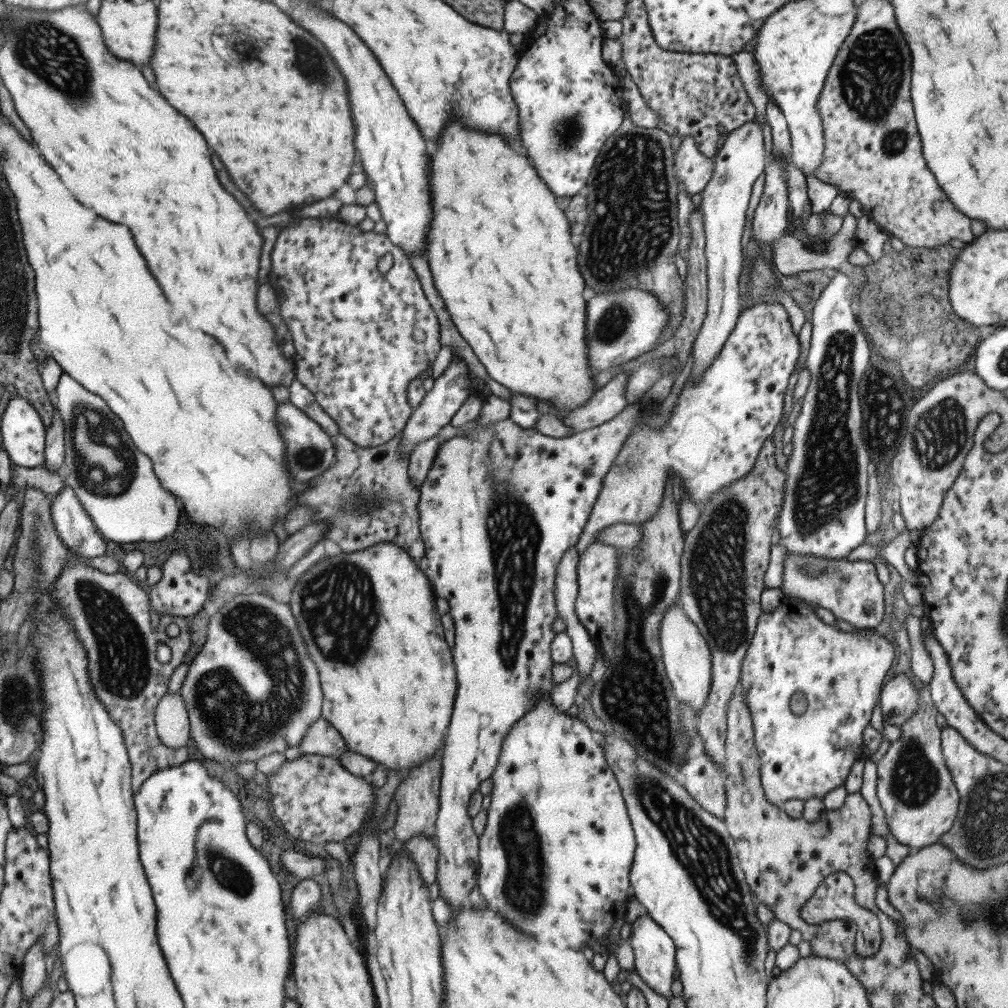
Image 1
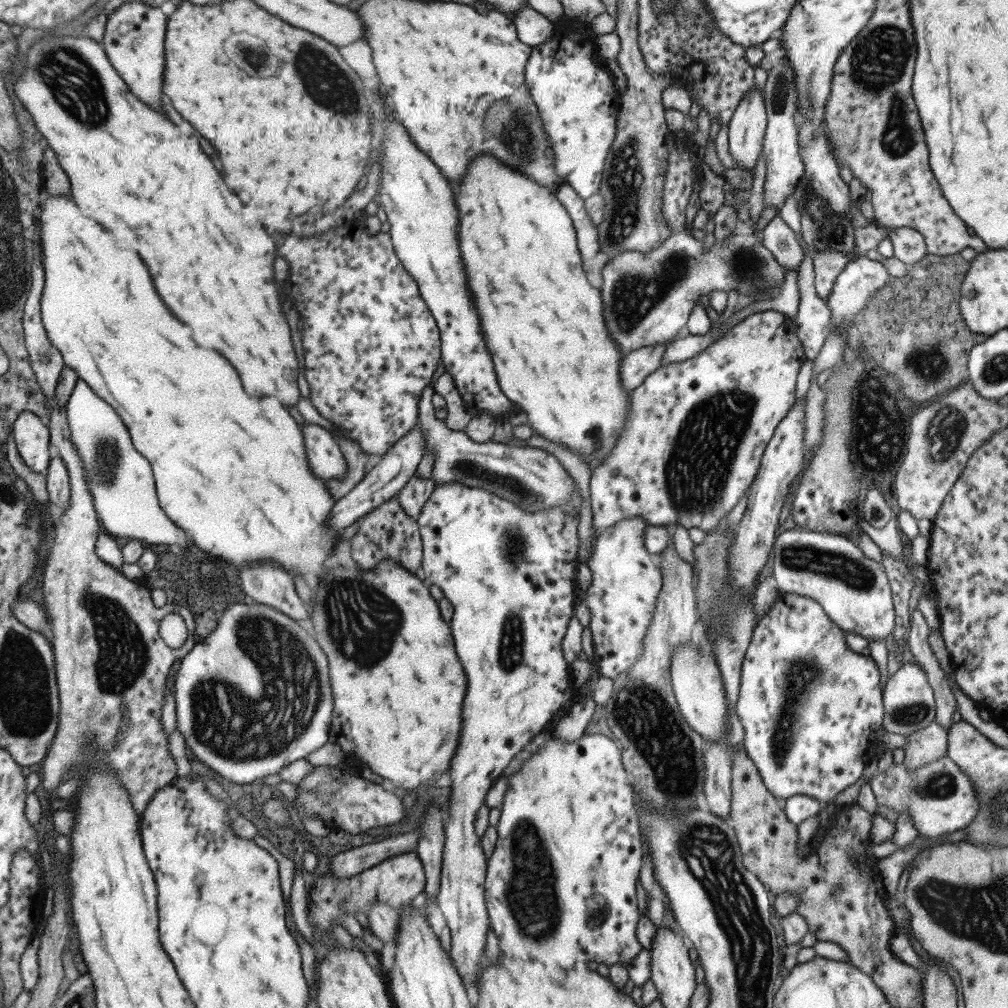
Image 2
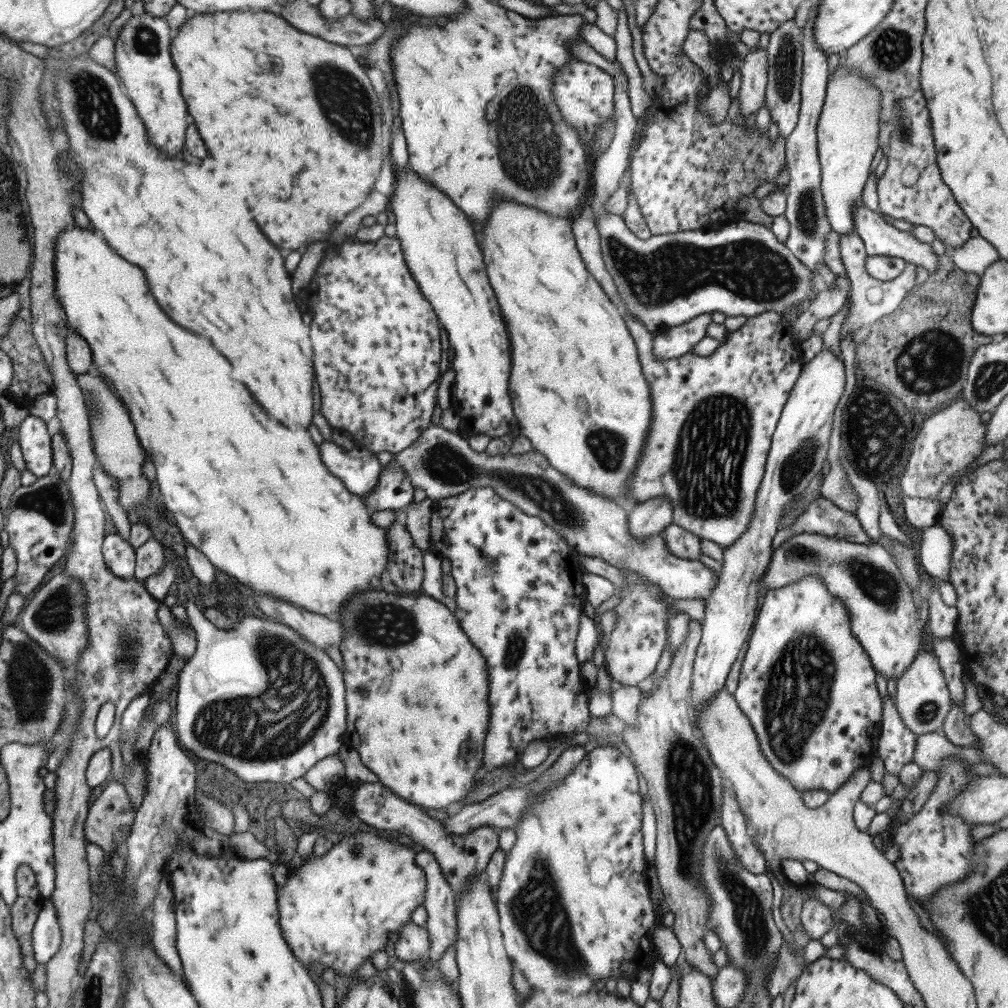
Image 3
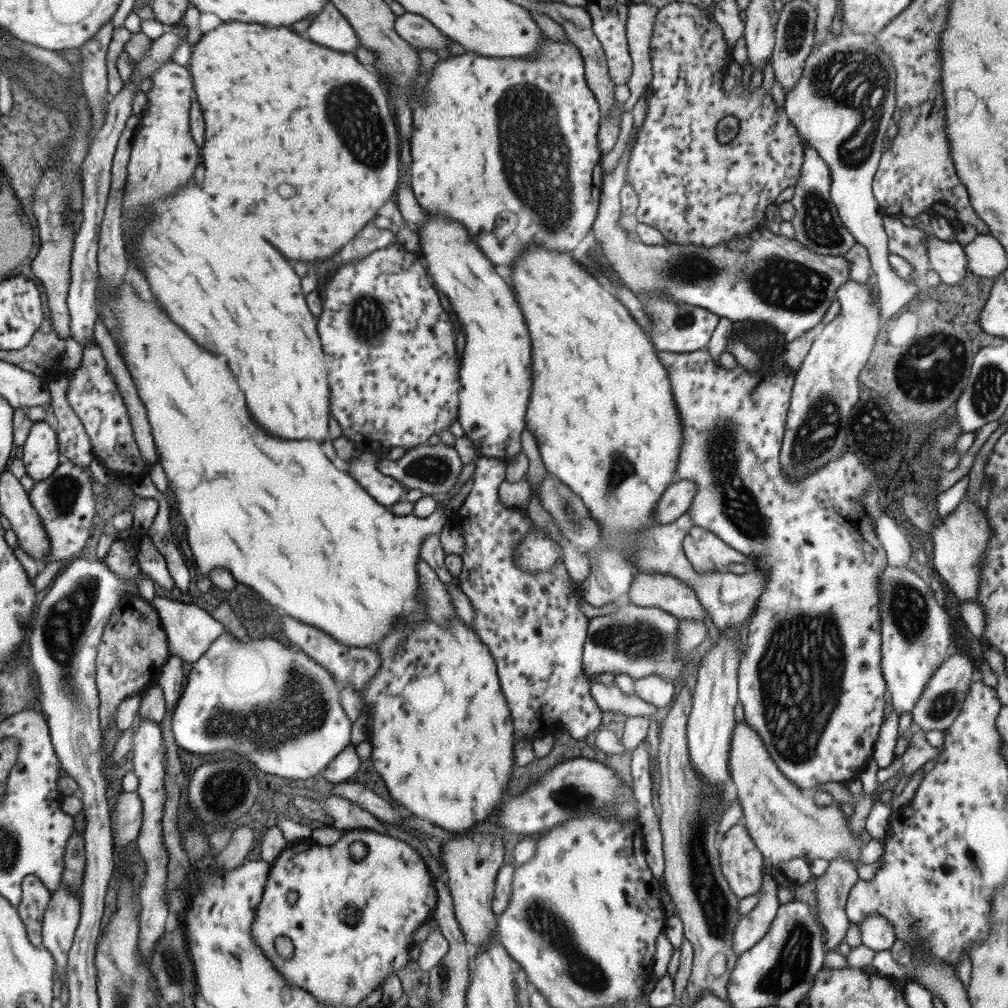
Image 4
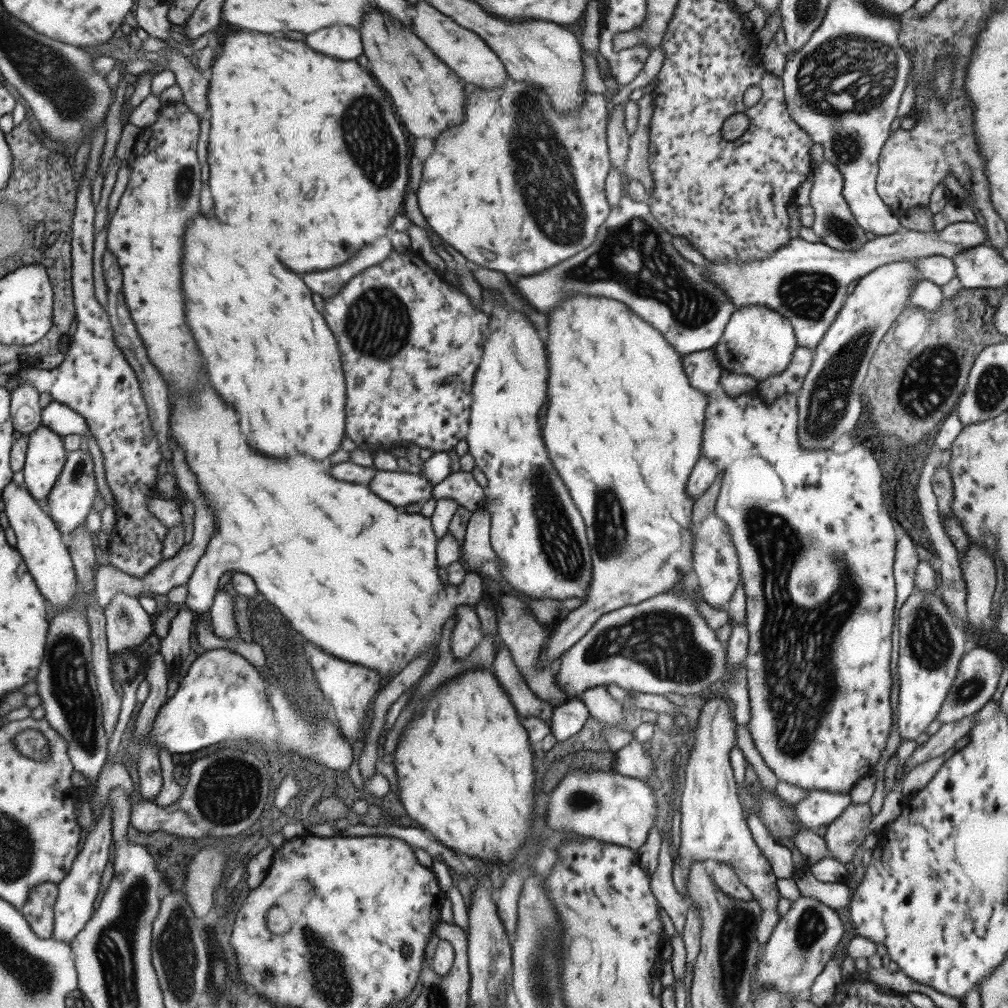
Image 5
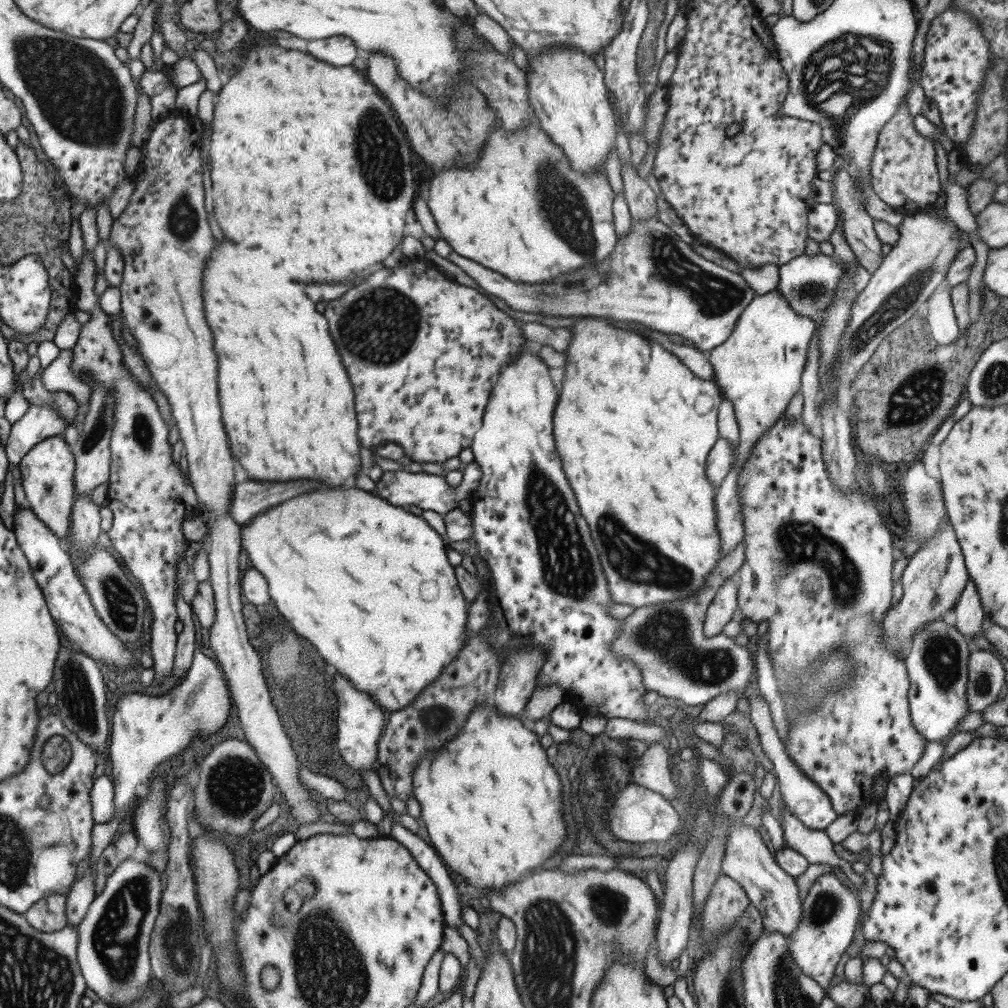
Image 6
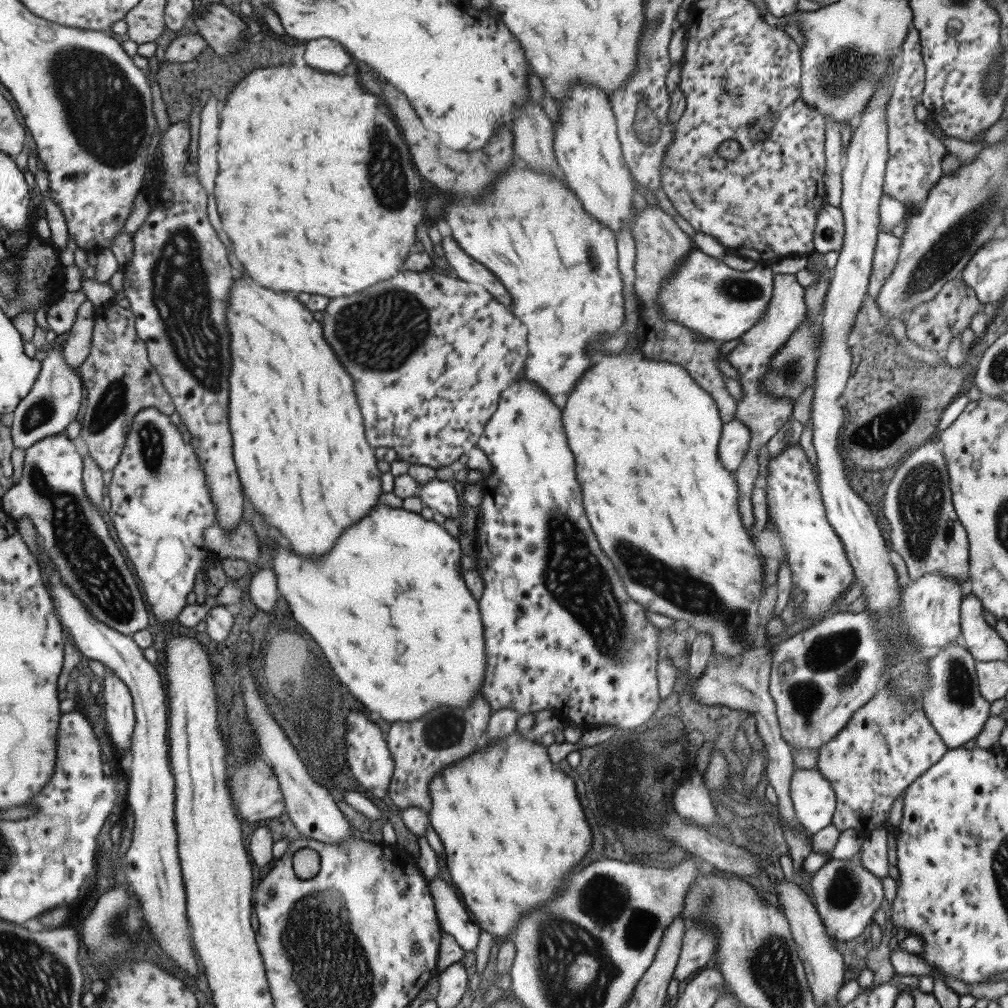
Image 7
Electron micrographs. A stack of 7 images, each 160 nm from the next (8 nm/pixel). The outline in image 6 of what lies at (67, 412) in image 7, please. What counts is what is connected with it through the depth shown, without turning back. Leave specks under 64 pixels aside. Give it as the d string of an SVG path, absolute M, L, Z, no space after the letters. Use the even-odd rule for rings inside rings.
M29 404L27 411L10 426L3 444L6 459L10 464L17 465L35 444L55 435L60 436L66 426L56 406Z

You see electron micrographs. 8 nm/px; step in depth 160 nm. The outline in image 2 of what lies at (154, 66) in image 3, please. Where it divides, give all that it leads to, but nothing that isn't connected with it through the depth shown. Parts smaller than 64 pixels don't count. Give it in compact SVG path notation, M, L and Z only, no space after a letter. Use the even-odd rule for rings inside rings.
M138 2L122 3L111 12L105 22L105 32L100 41L104 54L113 70L124 80L128 89L152 109L164 113L161 107L164 68L164 36L167 17L158 7Z

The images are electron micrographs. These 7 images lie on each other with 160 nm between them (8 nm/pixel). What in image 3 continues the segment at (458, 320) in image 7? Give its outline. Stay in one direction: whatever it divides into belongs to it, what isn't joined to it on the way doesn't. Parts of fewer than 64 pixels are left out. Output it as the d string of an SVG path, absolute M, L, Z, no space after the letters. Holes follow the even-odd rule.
M396 237L381 238L371 242L359 242L354 238L343 241L338 246L329 246L325 250L323 260L314 266L312 275L308 277L303 290L299 290L299 298L303 300L305 308L311 312L311 324L309 324L309 340L313 352L313 368L317 390L319 390L320 413L331 427L347 431L354 441L356 448L363 448L372 453L390 452L393 455L407 448L431 423L431 411L436 402L437 378L439 376L439 362L441 362L441 334L438 320L434 310L426 298L418 289L417 283L411 277L404 261L399 241Z

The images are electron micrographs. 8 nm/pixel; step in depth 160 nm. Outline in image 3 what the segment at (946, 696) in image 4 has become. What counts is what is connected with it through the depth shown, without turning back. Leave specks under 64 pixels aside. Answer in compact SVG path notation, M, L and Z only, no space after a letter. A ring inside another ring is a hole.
M921 651L910 662L908 669L895 681L894 707L901 722L917 735L933 732L941 728L943 718L949 710L950 692L939 663L933 654Z

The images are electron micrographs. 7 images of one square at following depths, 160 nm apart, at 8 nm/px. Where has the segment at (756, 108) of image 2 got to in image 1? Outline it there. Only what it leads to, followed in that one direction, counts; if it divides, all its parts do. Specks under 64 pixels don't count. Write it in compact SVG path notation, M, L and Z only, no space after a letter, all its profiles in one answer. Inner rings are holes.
M750 120L727 134L727 138L712 159L712 173L700 192L700 211L704 230L706 258L706 313L692 344L693 364L688 376L698 378L723 346L736 323L739 313L739 273L741 270L741 234L745 210L751 196L751 185L761 174L765 150L761 124Z

